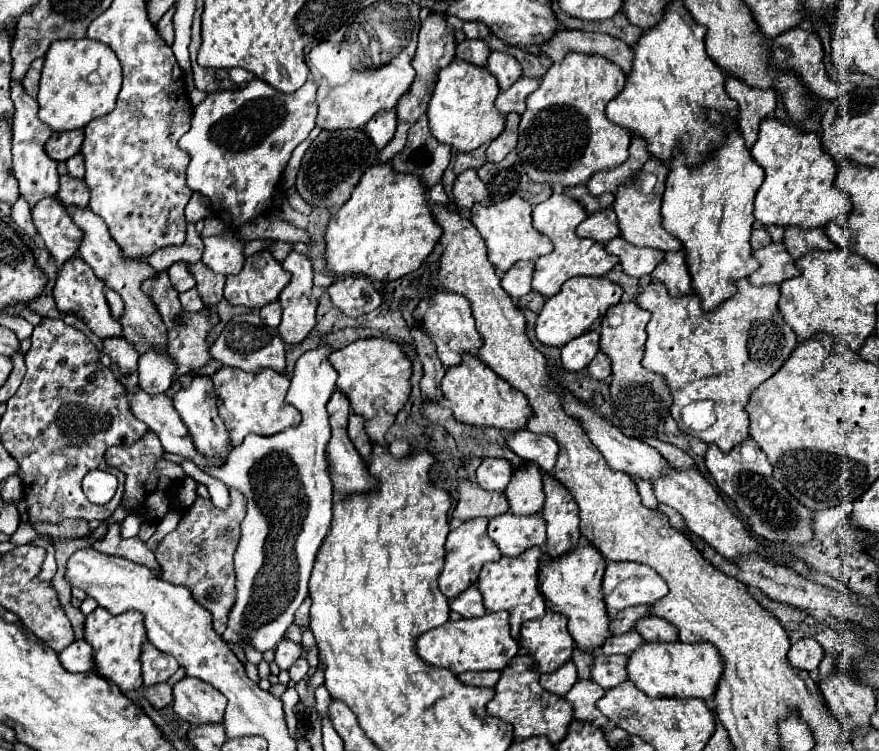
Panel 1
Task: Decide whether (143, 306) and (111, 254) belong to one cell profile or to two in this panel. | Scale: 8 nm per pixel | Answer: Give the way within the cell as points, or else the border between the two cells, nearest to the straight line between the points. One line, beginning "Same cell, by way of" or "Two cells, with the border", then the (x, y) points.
Same cell, by way of (129, 280)

